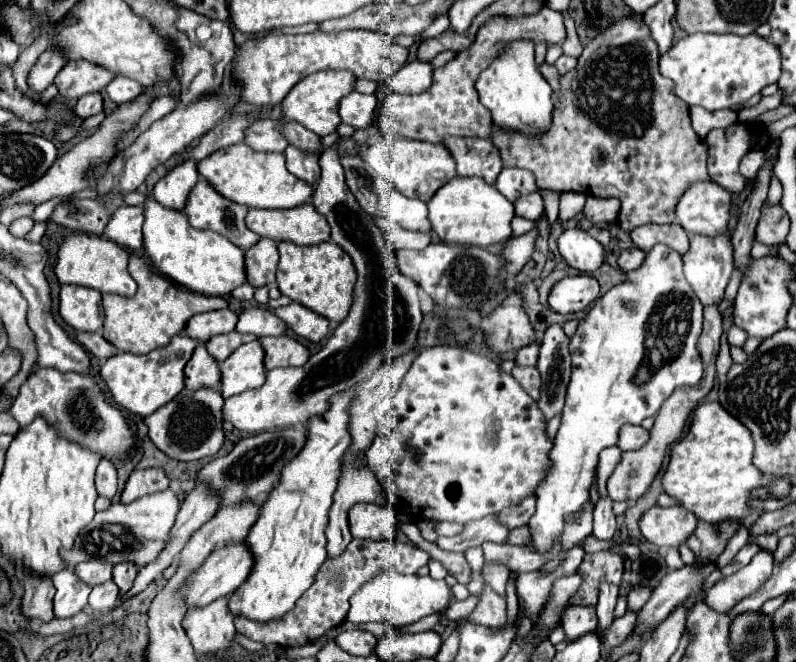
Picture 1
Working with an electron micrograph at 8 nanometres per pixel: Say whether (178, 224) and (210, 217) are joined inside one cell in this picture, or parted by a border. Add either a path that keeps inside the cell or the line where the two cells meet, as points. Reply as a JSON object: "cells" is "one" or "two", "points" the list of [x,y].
{"cells":"two","points":[[184,211],[191,226],[199,230],[218,232],[244,251]]}

